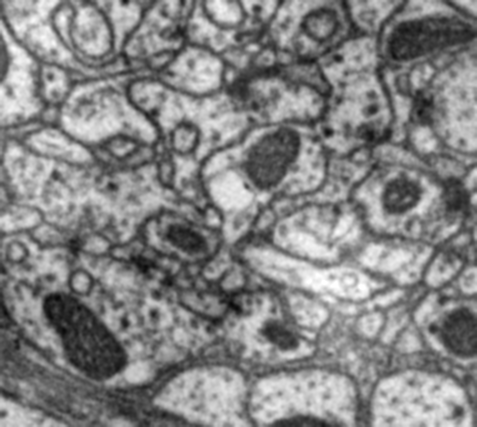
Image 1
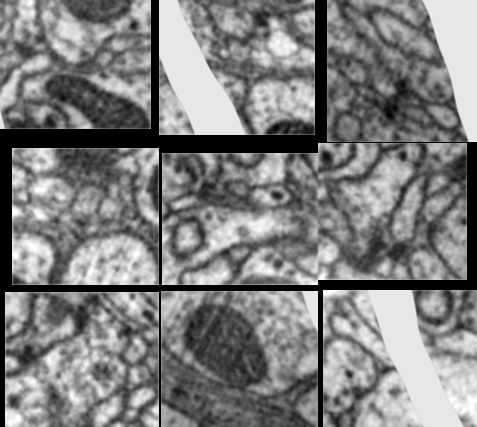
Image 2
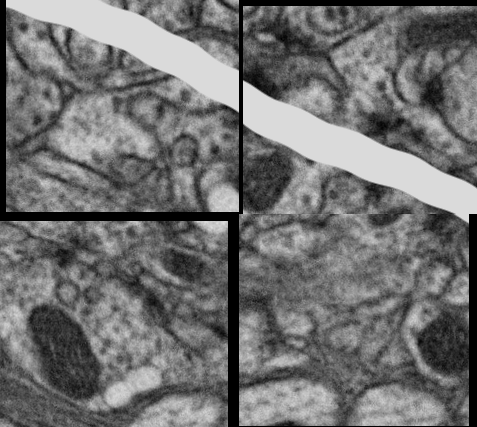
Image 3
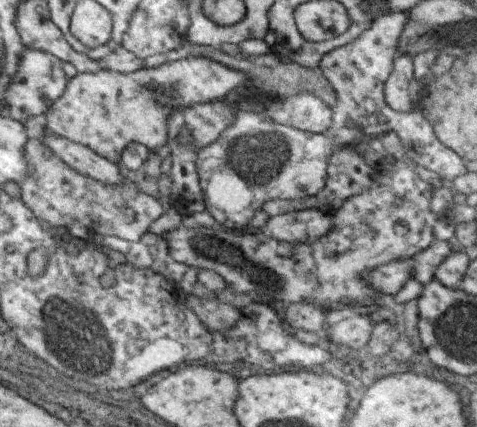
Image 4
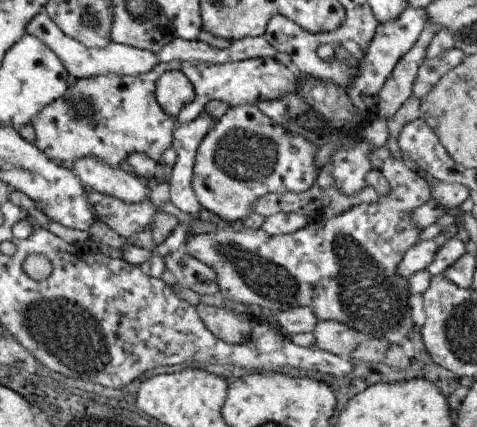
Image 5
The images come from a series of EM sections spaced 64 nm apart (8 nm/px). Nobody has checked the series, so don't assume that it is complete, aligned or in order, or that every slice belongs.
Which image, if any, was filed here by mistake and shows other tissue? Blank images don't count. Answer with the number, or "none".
none

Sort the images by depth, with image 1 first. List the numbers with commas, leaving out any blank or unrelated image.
1, 3, 4, 2, 5

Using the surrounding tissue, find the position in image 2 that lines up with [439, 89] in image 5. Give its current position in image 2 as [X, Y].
[447, 219]

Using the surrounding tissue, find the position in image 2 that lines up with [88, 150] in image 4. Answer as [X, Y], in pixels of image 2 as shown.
[394, 15]

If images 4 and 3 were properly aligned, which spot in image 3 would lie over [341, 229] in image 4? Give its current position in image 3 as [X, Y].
[326, 242]

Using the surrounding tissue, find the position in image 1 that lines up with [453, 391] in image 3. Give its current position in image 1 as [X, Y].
[468, 377]

